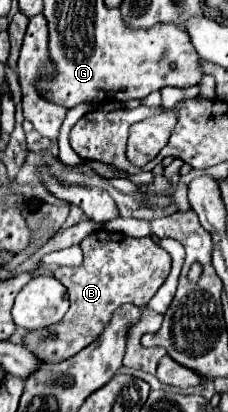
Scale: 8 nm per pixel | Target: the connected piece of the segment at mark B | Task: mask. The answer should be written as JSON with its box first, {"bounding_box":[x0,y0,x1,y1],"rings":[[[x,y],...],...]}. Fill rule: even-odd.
{"bounding_box":[22,230,172,362],"rings":[[[104,230],[88,234],[80,248],[84,252],[84,262],[80,268],[58,268],[54,276],[66,286],[70,307],[66,316],[42,330],[30,330],[22,338],[22,346],[28,348],[36,358],[44,362],[60,362],[78,354],[82,348],[92,344],[102,328],[108,324],[112,310],[120,304],[146,304],[170,274],[172,260],[166,250],[162,250],[150,236],[132,238],[122,232],[110,236]]]}

